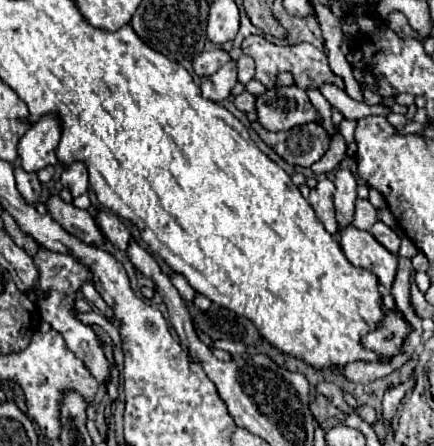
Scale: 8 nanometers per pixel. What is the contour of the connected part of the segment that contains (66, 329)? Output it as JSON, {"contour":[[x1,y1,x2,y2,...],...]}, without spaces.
{"contour":[[40,248,38,254,34,256,34,264,40,270,40,278,38,278,38,288,42,292,48,292,48,296,42,296,38,300,38,310,44,322,48,322,56,332,60,332,66,340,66,346,88,366,88,370,92,372,92,376,98,382,106,382,110,370,108,370,108,362,104,358,104,352,96,340,96,334,90,326,80,324,74,314,72,314,72,304,74,304,74,294,80,288,80,284,84,280,90,280,90,272,74,258,68,254,58,254,58,252,50,252,46,248]]}

